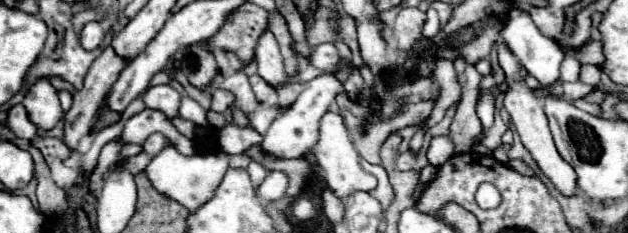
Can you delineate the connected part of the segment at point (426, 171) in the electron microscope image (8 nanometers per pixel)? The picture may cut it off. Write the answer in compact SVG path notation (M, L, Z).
M427 165L427 167L421 169L421 179L419 179L419 185L417 185L417 189L415 189L415 199L419 199L425 183L429 183L429 181L435 177L435 171L437 171L437 169L435 169L433 165Z

